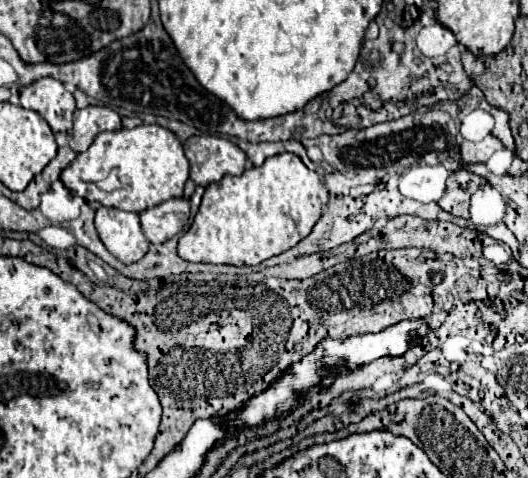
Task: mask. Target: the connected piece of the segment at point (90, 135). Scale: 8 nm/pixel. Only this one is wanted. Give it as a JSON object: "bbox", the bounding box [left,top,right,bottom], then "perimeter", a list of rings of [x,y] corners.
{"bbox":[70,106,120,152],"perimeter":[[[88,106],[76,112],[70,148],[74,152],[86,152],[94,138],[104,130],[120,130],[120,116],[106,106]]]}

